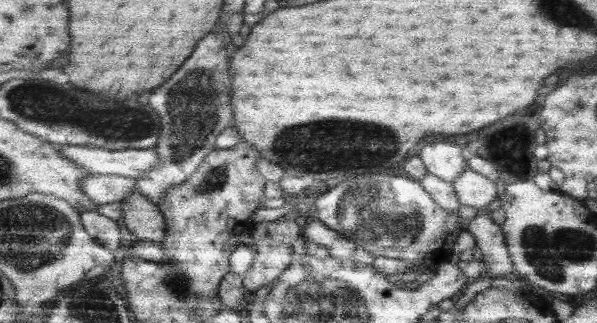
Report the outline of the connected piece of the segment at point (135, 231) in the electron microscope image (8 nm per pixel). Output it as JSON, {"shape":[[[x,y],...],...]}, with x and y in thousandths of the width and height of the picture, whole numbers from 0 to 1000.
{"shape":[[[223,591],[218,610],[203,622],[208,697],[219,743],[251,746],[270,755],[280,731],[280,678],[266,644],[235,591]]]}

